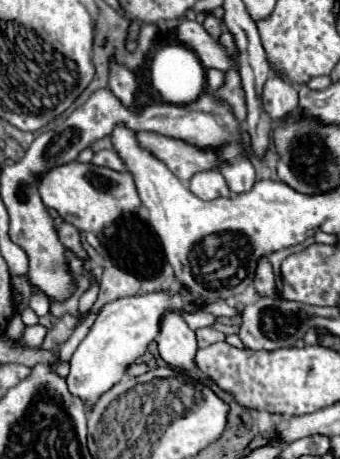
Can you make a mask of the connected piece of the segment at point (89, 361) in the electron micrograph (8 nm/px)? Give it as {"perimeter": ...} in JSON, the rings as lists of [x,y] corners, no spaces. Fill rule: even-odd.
{"perimeter":[[[169,290],[169,292],[155,292],[155,294],[143,294],[143,296],[129,296],[129,298],[117,298],[113,302],[107,302],[99,312],[89,328],[83,342],[77,346],[75,354],[69,360],[69,376],[67,386],[73,396],[83,400],[87,408],[93,408],[93,404],[99,400],[101,394],[105,394],[111,386],[115,386],[125,374],[127,366],[141,358],[147,352],[147,344],[157,338],[159,334],[159,320],[165,310],[185,310],[185,312],[197,312],[199,308],[193,304],[197,296],[185,292],[185,290]]]}

